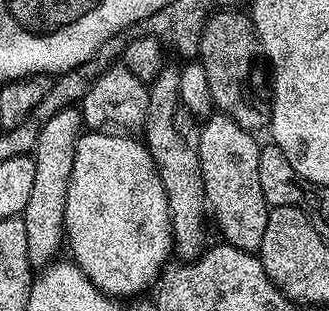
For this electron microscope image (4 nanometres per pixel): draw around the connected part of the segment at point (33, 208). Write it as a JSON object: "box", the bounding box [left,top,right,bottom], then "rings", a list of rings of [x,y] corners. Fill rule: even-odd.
{"box":[21,106,84,267],"rings":[[[69,106],[57,112],[57,116],[49,116],[49,120],[45,120],[35,141],[33,189],[29,195],[29,204],[25,204],[21,215],[25,224],[25,240],[29,240],[32,267],[46,267],[56,257],[59,246],[61,248],[64,245],[65,200],[69,196],[69,180],[73,176],[73,160],[79,136],[84,130],[82,113],[75,106]]]}

